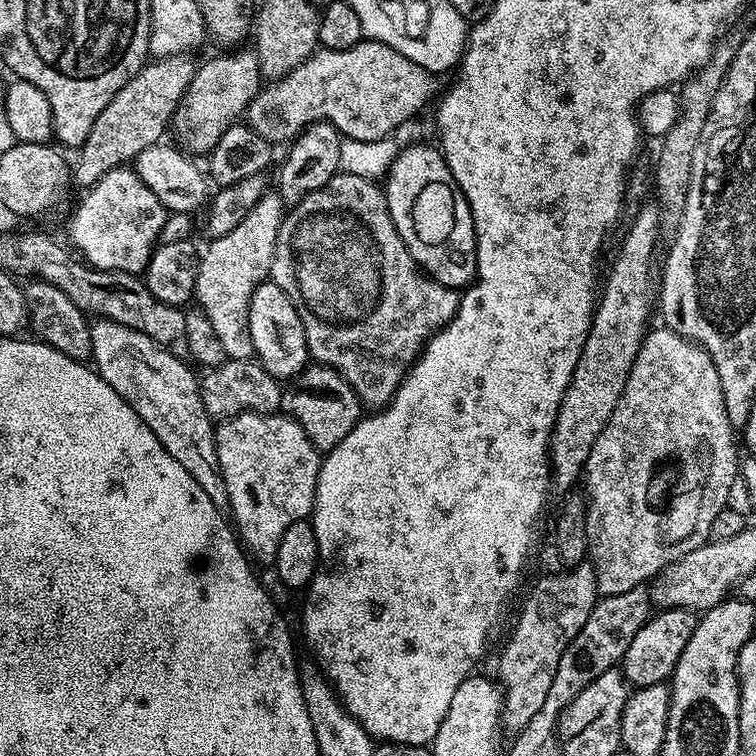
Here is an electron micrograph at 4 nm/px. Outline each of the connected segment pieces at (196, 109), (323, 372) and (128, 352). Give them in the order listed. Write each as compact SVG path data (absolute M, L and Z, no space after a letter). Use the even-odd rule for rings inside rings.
M244 47L221 51L224 52L221 56L212 56L204 65L201 63L197 67L170 125L171 131L176 131L175 143L183 151L189 154L210 153L223 132L245 115L252 99L259 94L262 77L258 58L251 47Z
M312 362L283 389L280 412L298 422L316 449L327 454L346 438L346 434L350 434L350 430L354 430L362 418L362 405L358 394L342 374L325 364Z
M97 319L92 324L91 363L101 378L136 411L138 418L154 430L154 438L162 442L170 458L180 463L190 478L206 490L210 502L214 502L220 512L227 513L230 498L220 473L214 421L206 406L202 406L197 373L192 373L181 357L158 346L158 342L113 320ZM140 352L144 352L144 356L140 356Z

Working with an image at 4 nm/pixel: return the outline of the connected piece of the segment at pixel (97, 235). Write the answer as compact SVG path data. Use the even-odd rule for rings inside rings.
M123 166L110 170L82 196L68 224L71 247L89 268L143 273L152 257L152 249L157 246L159 231L166 217L166 209L162 202L158 202L154 190L150 190L150 186L146 186L131 167Z

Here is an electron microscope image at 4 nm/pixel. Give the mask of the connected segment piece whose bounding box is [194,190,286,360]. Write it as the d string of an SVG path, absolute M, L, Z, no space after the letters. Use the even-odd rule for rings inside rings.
M265 191L264 196L258 198L258 202L254 202L254 206L246 214L246 218L242 218L242 222L238 222L238 226L234 226L234 230L230 230L230 234L211 241L207 245L209 248L203 249L194 300L206 314L210 324L214 326L214 332L218 334L219 341L222 342L222 349L225 350L227 359L250 360L255 357L254 342L250 338L250 298L256 287L269 279L274 246L278 238L280 223L284 221L285 215L286 205L280 199L279 191Z

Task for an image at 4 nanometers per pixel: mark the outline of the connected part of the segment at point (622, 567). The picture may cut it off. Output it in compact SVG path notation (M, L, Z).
M663 326L653 327L644 333L638 354L632 363L630 378L626 378L626 386L622 390L622 398L618 398L618 406L614 406L614 414L606 422L602 434L598 434L598 442L594 442L594 450L590 450L590 458L584 464L582 473L583 491L587 497L586 534L588 535L588 552L592 569L596 571L596 590L601 597L614 594L626 594L626 590L647 585L668 564L672 564L682 554L688 554L698 546L708 543L710 526L714 526L714 518L728 506L730 482L738 478L738 458L736 460L736 440L730 418L726 414L722 382L718 382L718 370L706 354L701 344L682 338L674 330Z

